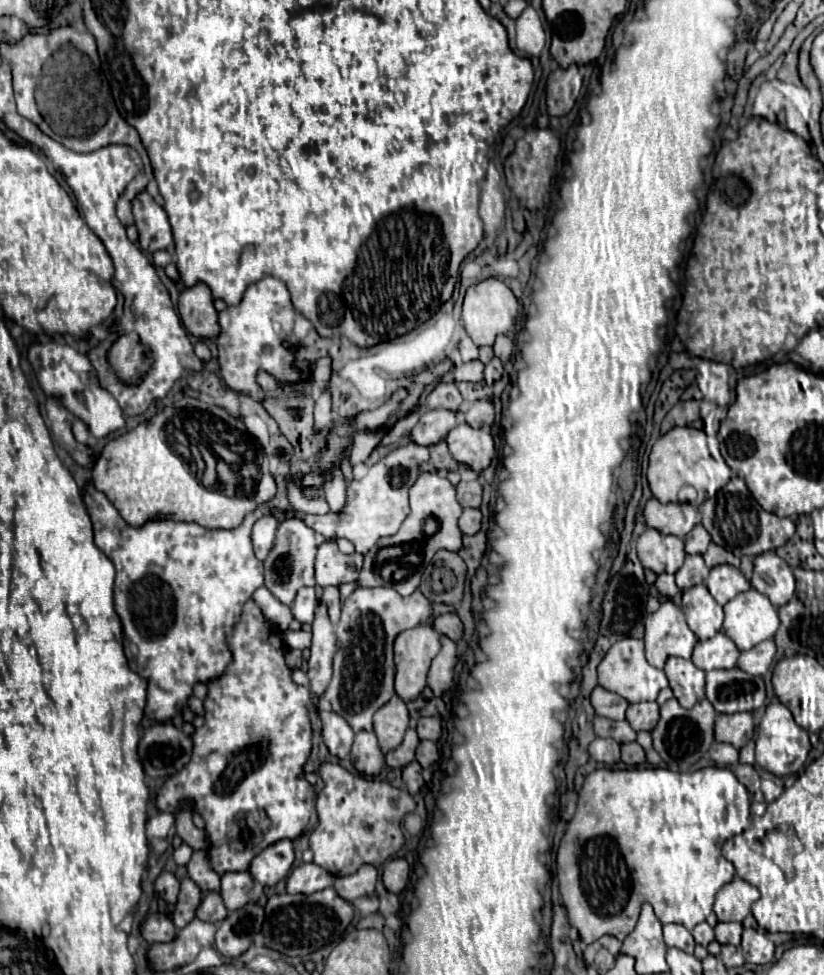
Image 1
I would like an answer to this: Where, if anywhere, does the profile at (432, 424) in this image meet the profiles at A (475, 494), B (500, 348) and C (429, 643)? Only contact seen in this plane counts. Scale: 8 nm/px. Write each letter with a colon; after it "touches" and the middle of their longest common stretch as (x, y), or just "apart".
A: apart
B: apart
C: apart

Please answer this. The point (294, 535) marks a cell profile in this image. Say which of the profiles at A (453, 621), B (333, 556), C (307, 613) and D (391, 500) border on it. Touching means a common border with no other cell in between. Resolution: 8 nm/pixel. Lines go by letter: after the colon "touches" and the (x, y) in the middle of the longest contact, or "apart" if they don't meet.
A: apart
B: touches (314, 563)
C: touches (299, 589)
D: touches (304, 523)

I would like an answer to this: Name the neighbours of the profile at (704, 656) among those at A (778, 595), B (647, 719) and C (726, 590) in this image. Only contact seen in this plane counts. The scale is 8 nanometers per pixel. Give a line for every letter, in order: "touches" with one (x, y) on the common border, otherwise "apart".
A: apart
B: apart
C: apart

